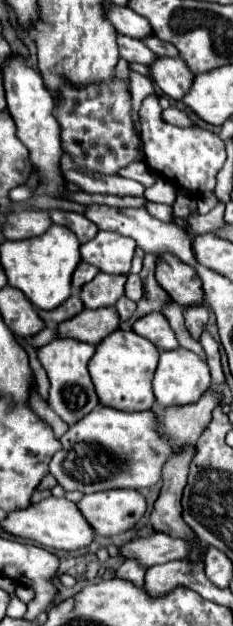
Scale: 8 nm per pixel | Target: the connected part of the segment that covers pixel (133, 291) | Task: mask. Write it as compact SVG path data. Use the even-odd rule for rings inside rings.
M128 274L128 282L126 282L126 296L134 302L138 302L142 298L144 290L142 290L142 280L136 274Z

